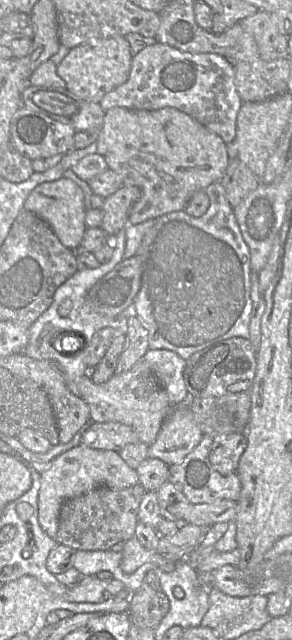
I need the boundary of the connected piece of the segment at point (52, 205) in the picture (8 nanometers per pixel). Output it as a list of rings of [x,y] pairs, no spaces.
[[[61,177],[36,186],[25,200],[24,209],[44,220],[68,249],[74,250],[80,244],[86,230],[84,196],[82,190],[69,178]]]

